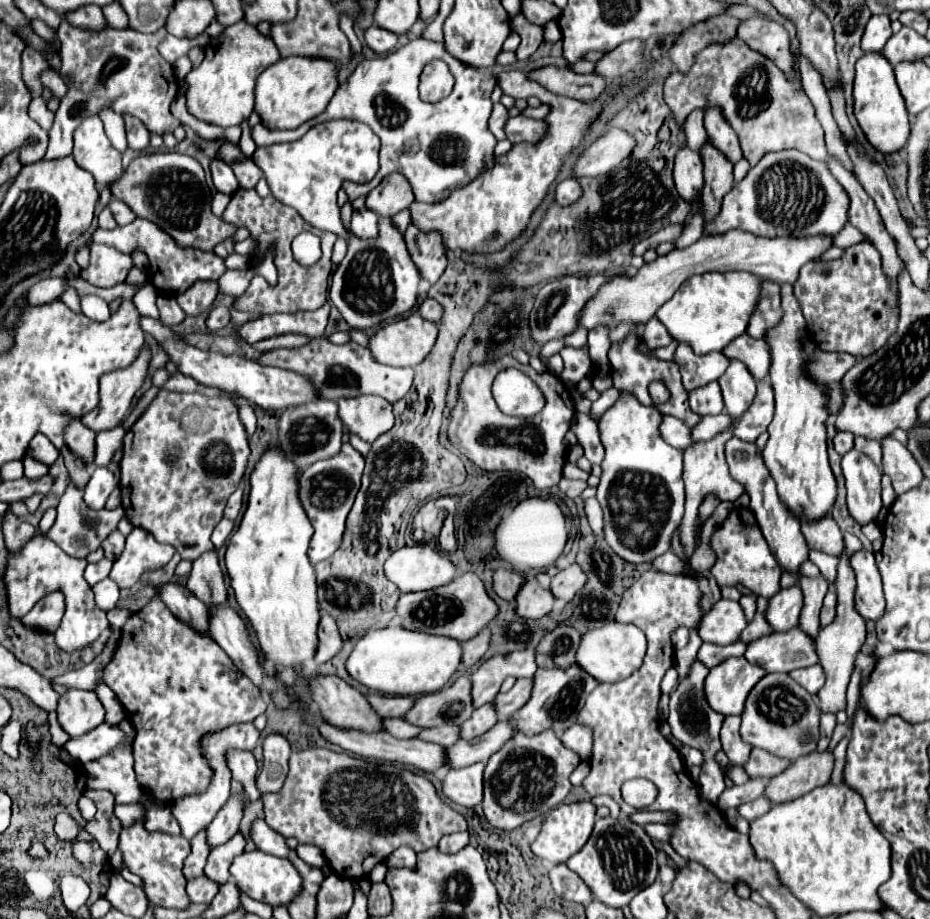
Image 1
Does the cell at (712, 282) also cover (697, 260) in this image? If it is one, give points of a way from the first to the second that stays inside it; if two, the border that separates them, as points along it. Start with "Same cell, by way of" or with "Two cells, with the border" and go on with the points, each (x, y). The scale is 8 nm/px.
Two cells, with the border (662, 306), (664, 302), (672, 298), (674, 292), (677, 292), (678, 288), (688, 278), (705, 274), (706, 272), (747, 272), (759, 276), (763, 281)

